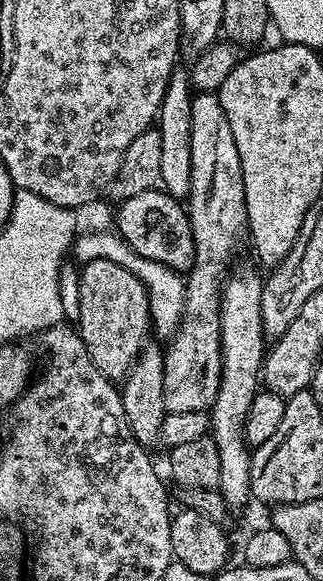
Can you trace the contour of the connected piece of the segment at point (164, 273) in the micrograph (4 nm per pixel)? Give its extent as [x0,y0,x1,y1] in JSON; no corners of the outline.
[71,229,185,341]

